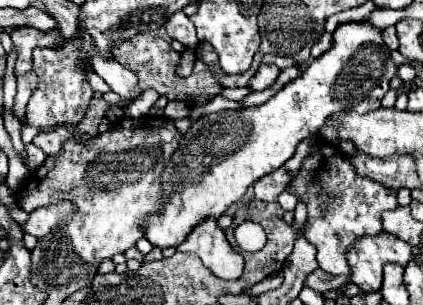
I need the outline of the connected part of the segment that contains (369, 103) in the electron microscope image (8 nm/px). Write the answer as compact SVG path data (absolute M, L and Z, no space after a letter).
M368 18L360 22L344 22L338 24L334 31L334 42L328 52L316 58L296 80L288 82L276 96L272 96L266 104L246 108L246 110L224 110L216 114L208 114L194 122L194 126L180 140L178 150L172 160L166 164L162 172L162 194L164 208L160 216L152 216L144 222L144 236L160 248L178 246L184 242L188 232L206 216L222 216L226 208L238 202L250 184L258 178L278 170L296 150L302 138L308 138L318 132L324 120L338 112L368 112L380 108L382 96L388 92L390 80L396 76L398 66L390 58L390 48L382 40L382 32L370 24Z

